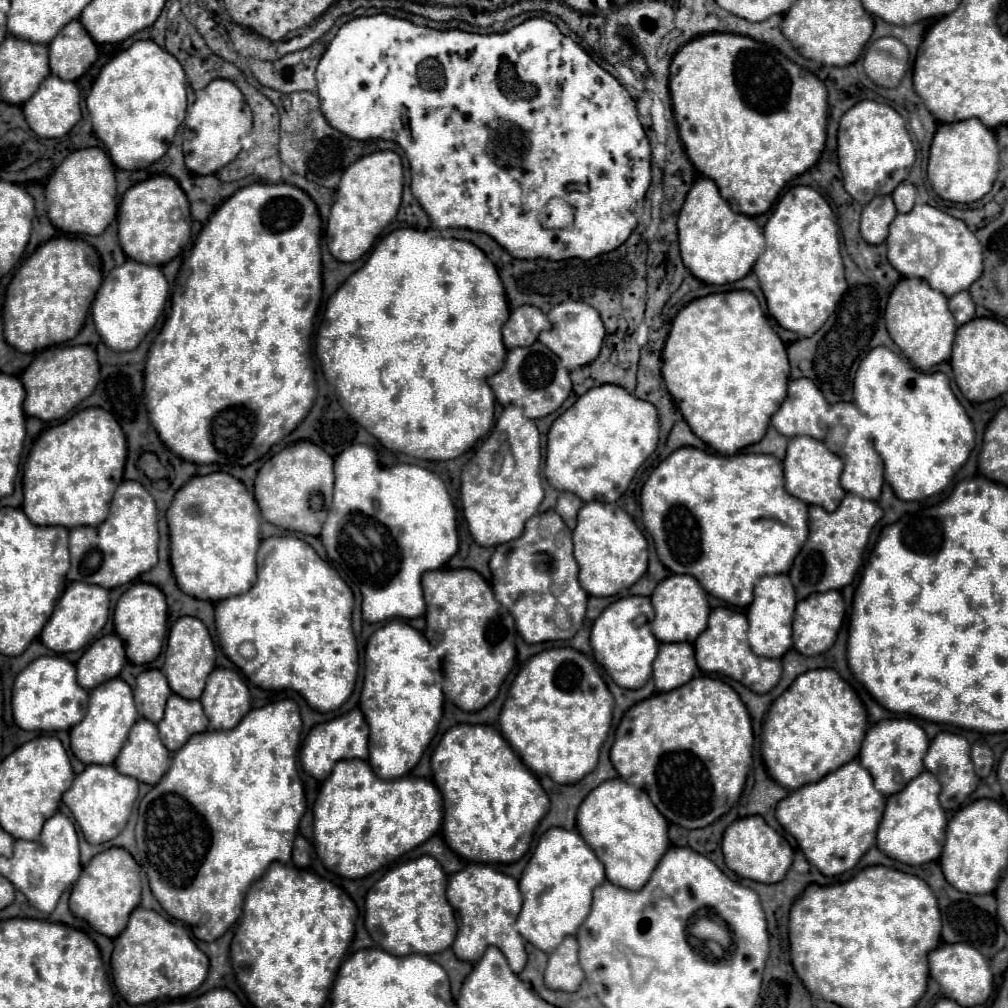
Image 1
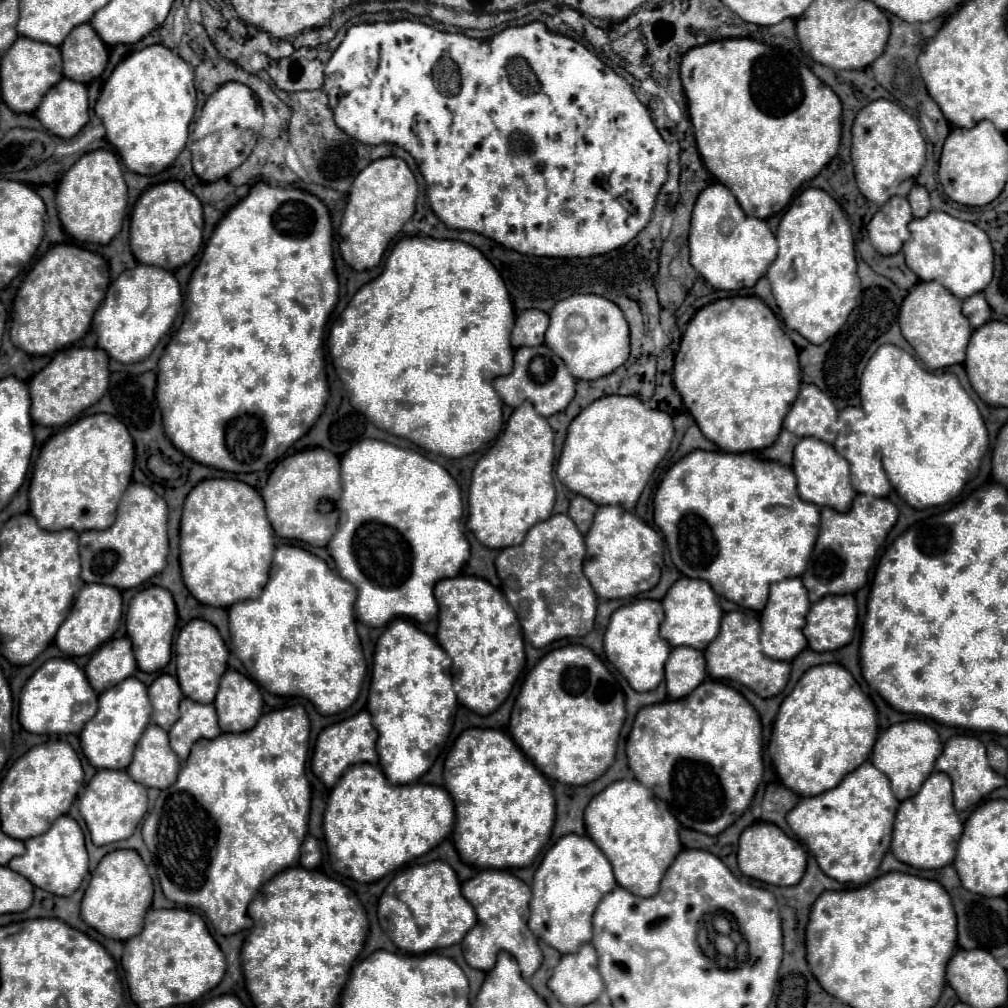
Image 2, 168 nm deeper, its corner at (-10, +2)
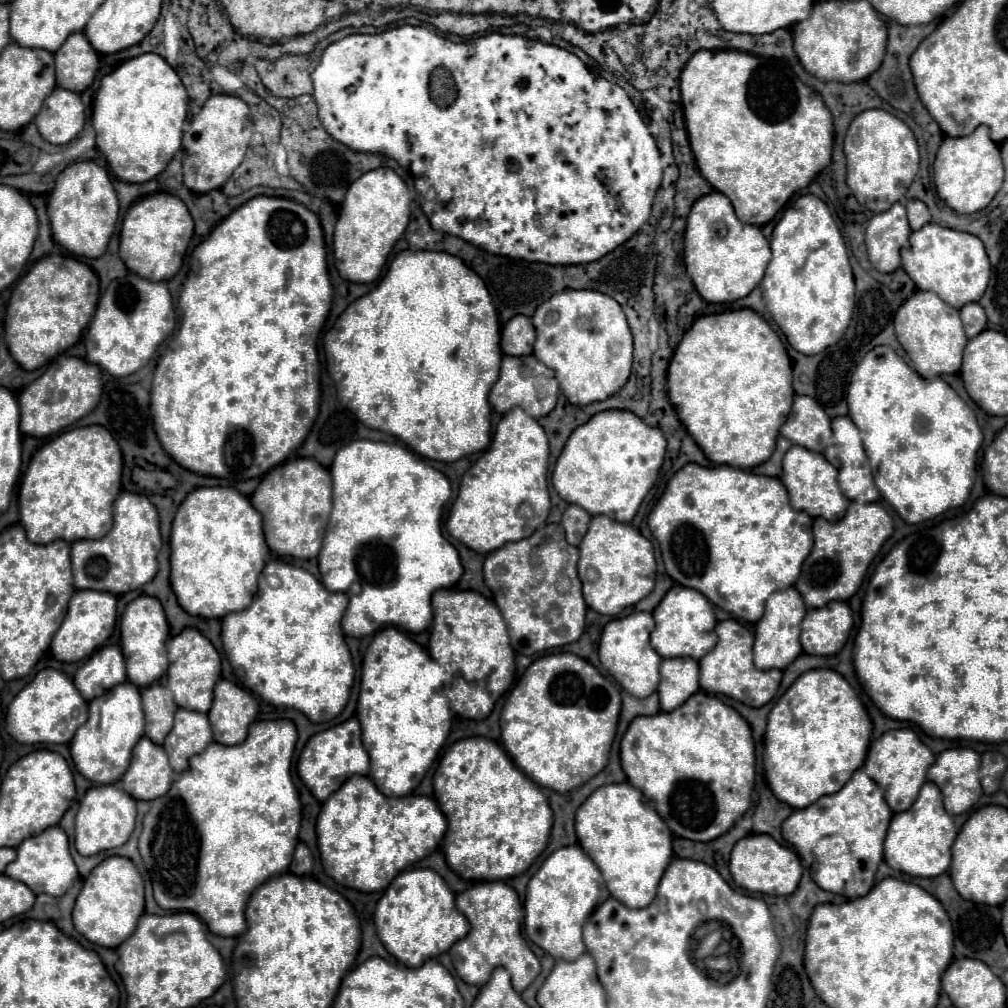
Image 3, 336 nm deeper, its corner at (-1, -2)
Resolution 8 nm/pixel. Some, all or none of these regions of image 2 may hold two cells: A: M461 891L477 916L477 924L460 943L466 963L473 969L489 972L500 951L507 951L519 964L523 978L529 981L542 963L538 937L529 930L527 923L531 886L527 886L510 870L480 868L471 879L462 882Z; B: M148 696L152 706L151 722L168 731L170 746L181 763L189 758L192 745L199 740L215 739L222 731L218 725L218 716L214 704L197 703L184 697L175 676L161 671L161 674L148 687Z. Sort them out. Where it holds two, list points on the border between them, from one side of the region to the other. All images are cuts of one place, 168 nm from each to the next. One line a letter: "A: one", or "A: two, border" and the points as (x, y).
A: one
B: two, border (184, 697), (178, 704), (179, 716), (168, 730)

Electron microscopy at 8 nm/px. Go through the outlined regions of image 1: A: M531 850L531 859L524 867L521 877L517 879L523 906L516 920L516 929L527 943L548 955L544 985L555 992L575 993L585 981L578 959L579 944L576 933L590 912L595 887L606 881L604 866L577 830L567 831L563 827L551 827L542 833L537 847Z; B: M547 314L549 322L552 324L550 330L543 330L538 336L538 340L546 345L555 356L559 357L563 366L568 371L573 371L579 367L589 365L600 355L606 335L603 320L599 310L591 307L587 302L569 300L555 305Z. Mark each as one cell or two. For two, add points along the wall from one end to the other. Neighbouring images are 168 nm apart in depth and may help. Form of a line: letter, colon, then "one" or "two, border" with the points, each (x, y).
A: two, border (575, 936), (567, 936), (557, 948), (547, 954)
B: one

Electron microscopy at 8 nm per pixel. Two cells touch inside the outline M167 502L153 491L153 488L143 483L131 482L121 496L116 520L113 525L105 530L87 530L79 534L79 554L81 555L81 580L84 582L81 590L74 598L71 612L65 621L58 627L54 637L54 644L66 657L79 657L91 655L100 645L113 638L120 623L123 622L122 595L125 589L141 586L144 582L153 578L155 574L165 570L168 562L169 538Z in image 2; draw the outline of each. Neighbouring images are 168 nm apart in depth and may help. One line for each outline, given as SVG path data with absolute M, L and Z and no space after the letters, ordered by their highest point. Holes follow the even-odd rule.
M131 482L121 496L116 520L105 530L87 530L79 534L79 554L81 555L81 580L84 584L102 583L104 586L116 587L123 591L141 586L153 578L155 574L165 570L168 562L169 538L167 502L153 491L153 488L143 483Z
M102 583L84 584L74 598L71 612L55 634L54 644L58 650L70 658L91 655L100 645L111 640L125 614L121 592L116 587L104 586Z

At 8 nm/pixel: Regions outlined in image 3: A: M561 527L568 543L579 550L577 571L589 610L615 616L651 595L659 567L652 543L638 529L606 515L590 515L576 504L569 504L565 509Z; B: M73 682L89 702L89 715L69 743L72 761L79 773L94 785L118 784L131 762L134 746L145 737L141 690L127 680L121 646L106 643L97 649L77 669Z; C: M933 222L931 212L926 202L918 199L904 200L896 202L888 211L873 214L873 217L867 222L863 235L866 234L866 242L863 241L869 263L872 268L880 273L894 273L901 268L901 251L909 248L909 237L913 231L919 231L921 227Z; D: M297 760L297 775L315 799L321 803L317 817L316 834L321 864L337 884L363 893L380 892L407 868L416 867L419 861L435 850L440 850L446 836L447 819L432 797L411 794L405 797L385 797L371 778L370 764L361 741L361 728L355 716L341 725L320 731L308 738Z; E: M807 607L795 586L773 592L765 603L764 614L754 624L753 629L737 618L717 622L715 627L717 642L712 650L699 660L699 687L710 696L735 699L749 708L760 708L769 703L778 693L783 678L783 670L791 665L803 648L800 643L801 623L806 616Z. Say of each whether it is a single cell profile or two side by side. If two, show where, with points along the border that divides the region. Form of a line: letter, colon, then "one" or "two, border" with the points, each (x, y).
A: two, border (592, 515), (587, 530), (576, 547)
B: two, border (126, 681), (109, 687), (88, 701)
C: two, border (904, 202), (906, 218), (913, 230)
D: two, border (368, 776), (355, 774), (321, 804)
E: two, border (753, 628), (753, 664), (760, 669), (778, 668), (782, 670)

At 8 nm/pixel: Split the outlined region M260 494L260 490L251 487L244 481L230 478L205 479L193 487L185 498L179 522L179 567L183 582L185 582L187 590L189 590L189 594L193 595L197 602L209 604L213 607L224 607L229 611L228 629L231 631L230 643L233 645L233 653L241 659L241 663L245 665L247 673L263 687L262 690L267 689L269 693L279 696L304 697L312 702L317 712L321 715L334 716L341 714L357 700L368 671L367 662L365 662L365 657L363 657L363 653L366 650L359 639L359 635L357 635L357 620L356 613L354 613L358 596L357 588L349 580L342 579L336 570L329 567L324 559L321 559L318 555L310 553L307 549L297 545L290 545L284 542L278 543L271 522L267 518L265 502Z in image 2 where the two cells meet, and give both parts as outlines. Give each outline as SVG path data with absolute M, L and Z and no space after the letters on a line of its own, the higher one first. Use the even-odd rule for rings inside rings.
M211 478L197 483L185 498L179 522L179 567L197 602L228 609L238 601L261 596L278 539L260 494L244 481Z
M279 542L274 550L268 582L257 599L238 601L228 607L228 629L233 653L241 659L247 673L275 695L304 697L325 716L341 714L351 707L361 691L366 672L365 648L357 635L355 602L358 591L342 579L324 559L303 547Z

